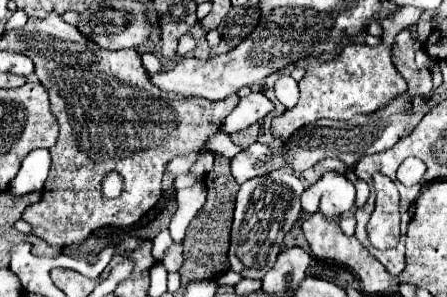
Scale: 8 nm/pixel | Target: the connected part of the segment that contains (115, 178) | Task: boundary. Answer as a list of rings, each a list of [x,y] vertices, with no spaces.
[[[117,171],[105,173],[101,191],[103,191],[103,195],[107,195],[107,197],[117,197],[117,195],[123,191],[123,175],[119,175]]]

